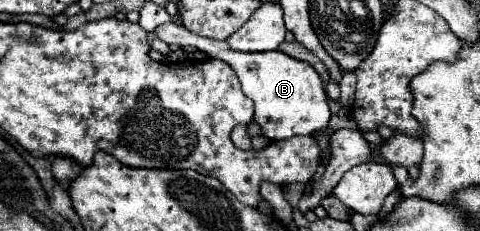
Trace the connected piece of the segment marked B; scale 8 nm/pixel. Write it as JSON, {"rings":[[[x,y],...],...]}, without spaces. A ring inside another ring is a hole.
{"rings":[[[163,23],[155,29],[155,35],[165,43],[177,43],[179,47],[195,47],[209,57],[227,61],[243,85],[243,93],[255,103],[255,121],[261,125],[261,131],[271,141],[289,139],[295,135],[311,135],[327,127],[331,119],[329,99],[323,87],[321,75],[305,61],[297,61],[281,51],[263,51],[263,53],[243,53],[231,51],[223,41],[199,37],[175,23]]]}

